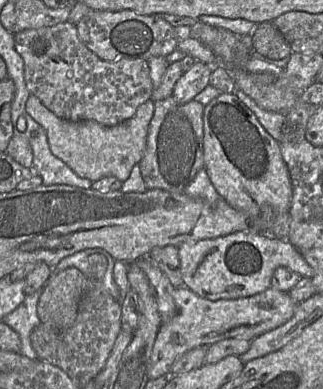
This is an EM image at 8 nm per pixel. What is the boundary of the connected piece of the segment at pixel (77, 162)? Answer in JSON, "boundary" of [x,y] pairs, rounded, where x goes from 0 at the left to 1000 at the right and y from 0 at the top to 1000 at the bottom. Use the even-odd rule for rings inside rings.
{"boundary":[[[93,242],[80,262],[80,288],[139,334],[164,398],[245,455],[285,468],[322,455],[356,455],[384,468],[396,460],[409,429],[427,422],[446,398],[458,329],[477,293],[477,260],[458,257],[437,267],[415,298],[353,324],[322,324],[288,308],[189,306],[102,242]]]}

